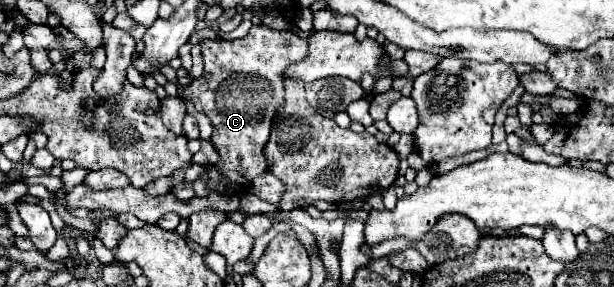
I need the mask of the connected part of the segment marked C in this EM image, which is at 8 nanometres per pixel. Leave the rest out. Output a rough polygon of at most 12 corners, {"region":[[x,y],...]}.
{"region":[[252,26],[202,40],[204,76],[182,88],[214,126],[222,180],[268,172],[264,144],[294,32]]}

